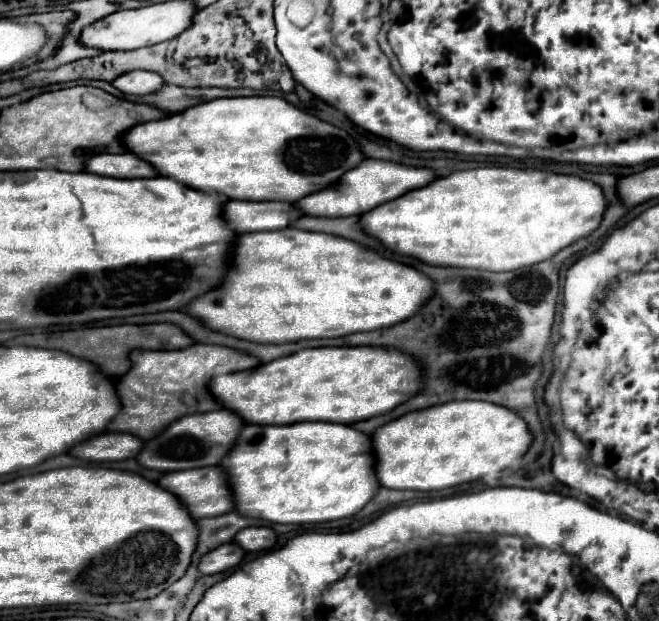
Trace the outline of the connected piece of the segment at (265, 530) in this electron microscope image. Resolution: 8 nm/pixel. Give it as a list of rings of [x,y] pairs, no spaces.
[[[247,527],[235,535],[235,541],[243,545],[245,551],[267,551],[275,545],[277,533],[271,527]]]

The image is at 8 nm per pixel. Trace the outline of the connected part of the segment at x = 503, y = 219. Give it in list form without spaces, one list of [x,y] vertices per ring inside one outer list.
[[[477,167],[455,171],[447,177],[435,179],[423,189],[405,193],[399,201],[379,205],[379,209],[365,213],[359,225],[393,253],[409,255],[431,265],[515,271],[525,265],[541,263],[575,241],[591,235],[601,225],[607,207],[609,199],[605,197],[603,187],[577,175],[557,175],[551,171],[515,167]]]

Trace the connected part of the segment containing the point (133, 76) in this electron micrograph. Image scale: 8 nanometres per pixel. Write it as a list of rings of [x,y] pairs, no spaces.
[[[131,71],[131,73],[125,73],[123,77],[117,77],[113,85],[123,93],[145,95],[159,89],[159,85],[163,85],[163,79],[151,71]]]

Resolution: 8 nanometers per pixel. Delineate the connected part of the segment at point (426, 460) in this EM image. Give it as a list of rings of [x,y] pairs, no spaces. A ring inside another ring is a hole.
[[[451,401],[447,405],[435,405],[431,409],[407,413],[383,427],[373,435],[373,453],[377,459],[379,483],[387,489],[413,489],[413,491],[439,491],[461,483],[485,479],[489,475],[499,477],[509,473],[515,463],[531,449],[533,433],[523,417],[503,405],[487,401]]]

